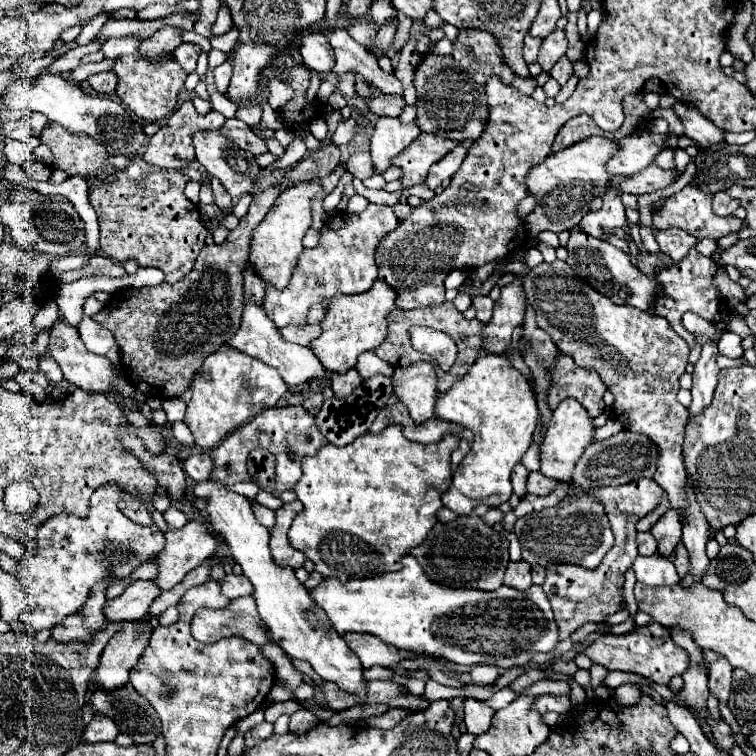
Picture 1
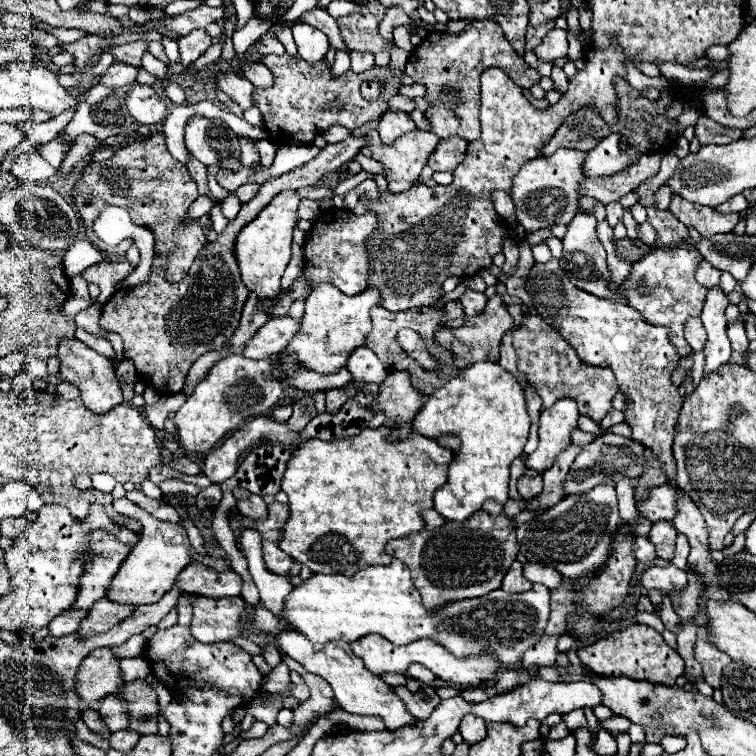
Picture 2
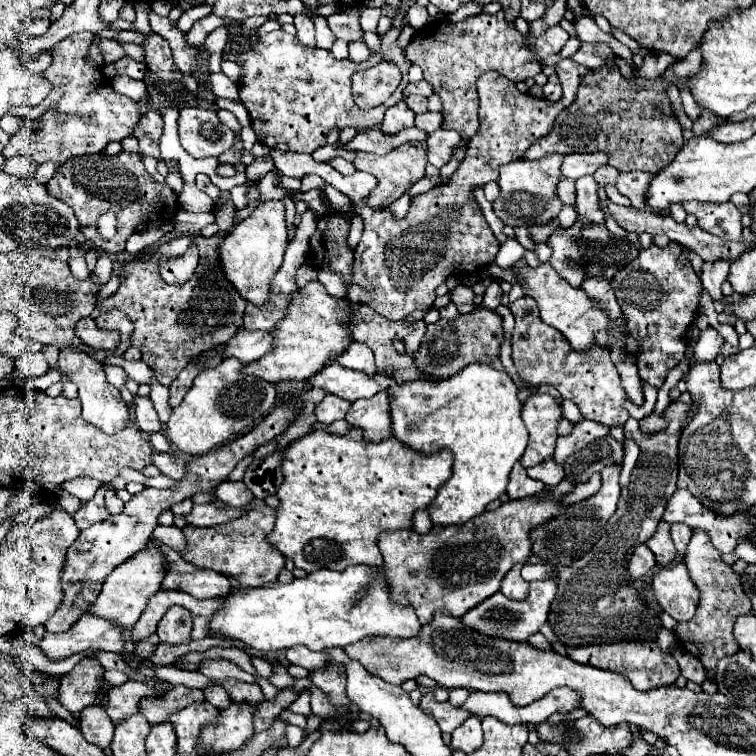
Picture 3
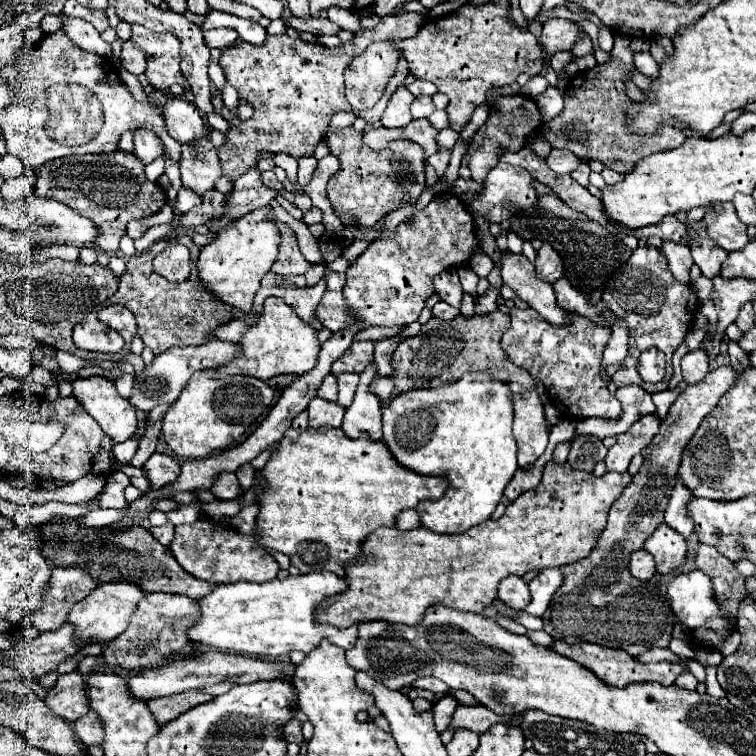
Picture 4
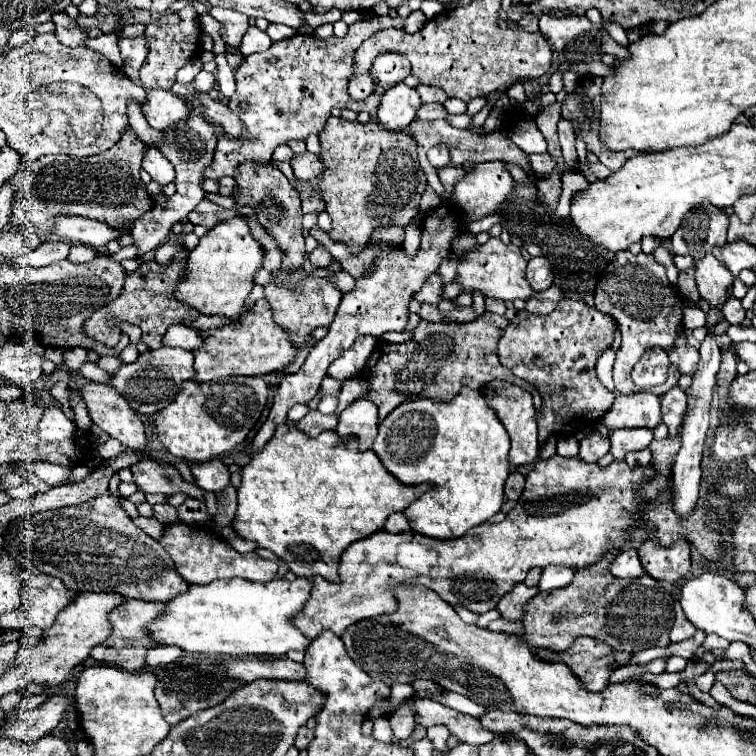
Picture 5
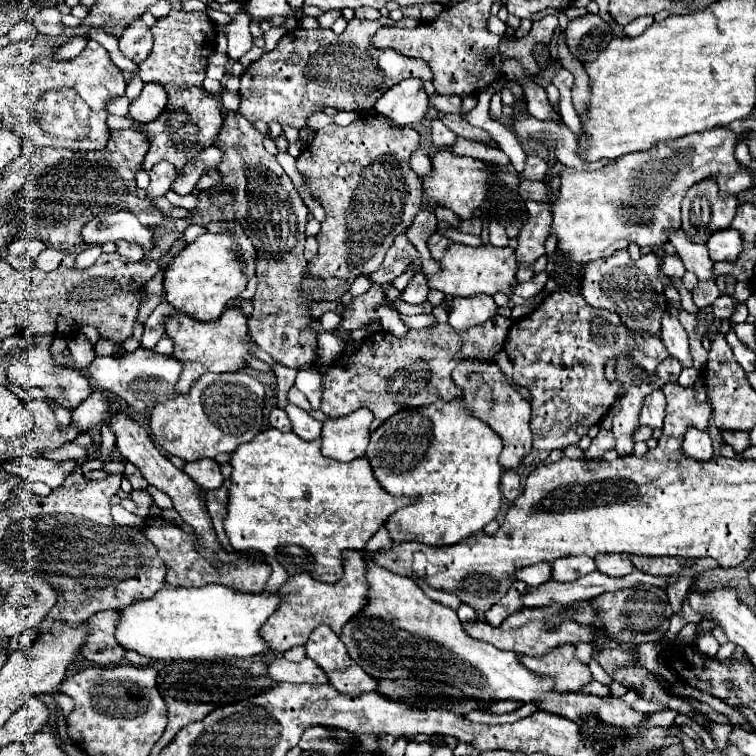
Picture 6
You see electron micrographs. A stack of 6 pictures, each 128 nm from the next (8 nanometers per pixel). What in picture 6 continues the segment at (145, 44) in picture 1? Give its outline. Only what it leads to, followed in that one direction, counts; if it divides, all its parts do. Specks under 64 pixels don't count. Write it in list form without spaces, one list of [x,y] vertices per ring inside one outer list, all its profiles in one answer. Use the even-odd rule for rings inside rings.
[[[42,8],[34,14],[28,14],[28,22],[32,22],[32,26],[40,34],[48,34],[48,36],[60,36],[60,32],[64,30],[60,22],[60,12],[56,8]]]

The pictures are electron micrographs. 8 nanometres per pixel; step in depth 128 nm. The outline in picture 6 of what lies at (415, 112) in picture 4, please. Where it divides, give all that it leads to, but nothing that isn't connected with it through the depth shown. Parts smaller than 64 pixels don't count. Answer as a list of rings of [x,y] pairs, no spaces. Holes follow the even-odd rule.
[[[438,112],[438,116],[440,116],[442,122],[444,122],[450,130],[454,130],[458,136],[468,138],[468,140],[476,140],[476,142],[480,142],[480,144],[494,146],[494,138],[492,138],[486,130],[476,128],[476,126],[470,126],[464,116],[460,116],[460,114],[442,114],[442,112]]]

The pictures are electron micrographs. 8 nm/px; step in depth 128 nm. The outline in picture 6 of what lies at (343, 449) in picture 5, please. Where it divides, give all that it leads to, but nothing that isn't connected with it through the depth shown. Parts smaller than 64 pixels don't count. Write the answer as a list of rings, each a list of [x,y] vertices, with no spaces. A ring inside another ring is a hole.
[[[268,428],[252,442],[236,448],[236,452],[230,456],[230,466],[232,484],[228,486],[224,518],[224,532],[230,546],[238,552],[258,550],[264,556],[280,562],[290,576],[306,572],[314,576],[314,580],[336,582],[342,576],[342,552],[362,550],[394,510],[414,504],[412,498],[396,498],[384,492],[376,482],[366,458],[336,462],[322,456],[320,438],[306,442],[294,432],[280,432],[276,428]]]

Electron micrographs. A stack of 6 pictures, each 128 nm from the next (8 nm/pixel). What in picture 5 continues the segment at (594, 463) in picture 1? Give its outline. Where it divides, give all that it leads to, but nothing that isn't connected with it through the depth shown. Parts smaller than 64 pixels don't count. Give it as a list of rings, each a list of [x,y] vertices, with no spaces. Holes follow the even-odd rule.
[[[590,432],[582,442],[580,442],[580,454],[578,458],[586,462],[598,462],[604,454],[610,450],[610,438],[602,436],[600,432]]]

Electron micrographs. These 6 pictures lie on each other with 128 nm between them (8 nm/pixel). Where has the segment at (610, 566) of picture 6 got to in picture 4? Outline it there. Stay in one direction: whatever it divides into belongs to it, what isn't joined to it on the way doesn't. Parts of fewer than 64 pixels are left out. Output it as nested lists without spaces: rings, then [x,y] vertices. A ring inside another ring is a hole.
[[[636,550],[636,552],[630,554],[628,570],[638,580],[650,580],[654,576],[654,572],[656,572],[654,558],[646,550]]]

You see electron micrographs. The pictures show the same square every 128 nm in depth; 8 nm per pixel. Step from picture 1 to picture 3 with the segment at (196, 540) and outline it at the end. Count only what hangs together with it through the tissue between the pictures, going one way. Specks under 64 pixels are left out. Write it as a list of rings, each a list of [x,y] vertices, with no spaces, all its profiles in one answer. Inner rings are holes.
[[[106,490],[104,500],[106,500],[106,510],[108,510],[111,515],[117,515],[122,512],[124,502],[122,502],[122,500],[120,500],[120,498],[114,494],[114,490]],[[154,548],[142,550],[136,556],[128,558],[124,564],[120,564],[106,578],[98,598],[88,608],[88,612],[92,612],[94,616],[112,620],[114,624],[120,624],[120,628],[124,628],[124,630],[130,630],[136,624],[136,620],[140,618],[140,614],[144,612],[148,598],[154,596],[160,590],[164,574],[166,574],[166,560],[164,560],[164,556],[158,550],[154,550]]]

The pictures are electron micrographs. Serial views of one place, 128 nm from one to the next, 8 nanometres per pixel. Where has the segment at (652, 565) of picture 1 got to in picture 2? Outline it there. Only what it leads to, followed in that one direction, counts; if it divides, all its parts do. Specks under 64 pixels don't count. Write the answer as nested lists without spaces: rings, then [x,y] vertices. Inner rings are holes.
[[[650,566],[642,576],[642,586],[646,590],[658,590],[664,596],[670,596],[672,592],[682,592],[688,584],[686,570],[680,570],[676,566]]]

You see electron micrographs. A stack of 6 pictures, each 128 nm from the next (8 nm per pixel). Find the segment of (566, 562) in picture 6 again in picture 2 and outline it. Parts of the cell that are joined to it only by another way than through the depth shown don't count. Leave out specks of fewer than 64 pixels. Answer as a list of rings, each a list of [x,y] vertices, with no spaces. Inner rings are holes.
[[[394,558],[388,566],[362,568],[350,578],[342,574],[312,574],[284,598],[282,616],[274,616],[258,602],[252,608],[250,628],[254,634],[266,636],[278,636],[282,630],[296,630],[314,644],[334,640],[354,642],[372,632],[384,636],[394,646],[432,638],[458,658],[492,652],[498,654],[504,666],[518,666],[530,644],[536,644],[544,634],[548,614],[550,590],[542,584],[534,584],[532,590],[522,594],[494,590],[488,596],[452,602],[428,614],[412,584],[410,570]]]

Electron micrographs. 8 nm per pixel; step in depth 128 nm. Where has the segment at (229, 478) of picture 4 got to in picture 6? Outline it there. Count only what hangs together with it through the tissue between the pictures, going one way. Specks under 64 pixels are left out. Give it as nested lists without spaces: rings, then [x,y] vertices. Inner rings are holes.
[[[194,460],[194,462],[186,462],[182,468],[200,488],[204,490],[214,490],[222,486],[222,474],[220,468],[214,460]]]

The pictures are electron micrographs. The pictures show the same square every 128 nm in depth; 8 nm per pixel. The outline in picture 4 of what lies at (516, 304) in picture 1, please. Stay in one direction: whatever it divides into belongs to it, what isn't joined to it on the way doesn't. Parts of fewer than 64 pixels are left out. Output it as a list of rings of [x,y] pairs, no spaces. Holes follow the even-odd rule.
[[[496,310],[486,316],[458,316],[452,322],[430,318],[418,336],[408,338],[398,344],[394,356],[392,356],[392,378],[394,378],[394,390],[392,396],[398,396],[402,392],[414,390],[414,388],[436,388],[442,382],[454,382],[468,370],[482,370],[490,372],[494,380],[500,380],[510,386],[512,392],[526,392],[526,390],[538,390],[540,396],[546,396],[544,386],[540,380],[532,376],[524,376],[524,370],[514,366],[508,356],[504,356],[504,350],[500,348],[502,332],[508,330],[510,316]]]

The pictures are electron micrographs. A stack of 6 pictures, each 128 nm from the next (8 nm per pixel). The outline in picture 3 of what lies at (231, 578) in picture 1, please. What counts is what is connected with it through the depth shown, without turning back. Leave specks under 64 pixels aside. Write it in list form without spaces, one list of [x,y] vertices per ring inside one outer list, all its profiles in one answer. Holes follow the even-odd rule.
[[[160,544],[160,552],[164,552],[168,558],[168,574],[164,576],[162,584],[164,590],[182,590],[196,598],[216,598],[232,590],[232,584],[226,576],[196,568],[166,544]]]

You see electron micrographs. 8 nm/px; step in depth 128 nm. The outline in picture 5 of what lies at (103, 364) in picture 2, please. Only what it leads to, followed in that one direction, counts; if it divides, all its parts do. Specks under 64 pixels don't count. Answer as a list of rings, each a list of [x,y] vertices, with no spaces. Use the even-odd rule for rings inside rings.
[[[88,382],[88,386],[82,386],[80,390],[82,398],[86,400],[90,418],[96,426],[100,426],[112,438],[120,440],[124,448],[130,448],[138,454],[146,452],[146,434],[142,420],[112,386]]]

